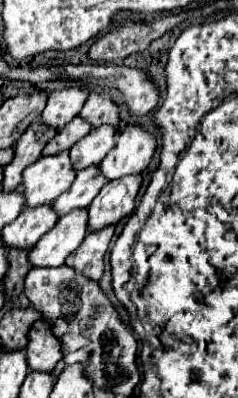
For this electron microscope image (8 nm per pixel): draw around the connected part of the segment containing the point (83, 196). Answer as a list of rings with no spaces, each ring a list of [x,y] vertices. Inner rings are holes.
[[[99,167],[83,169],[81,173],[77,173],[73,185],[59,199],[55,199],[51,207],[59,217],[63,217],[75,209],[87,209],[91,205],[91,201],[99,195],[103,185],[105,185],[105,179],[99,173]]]

